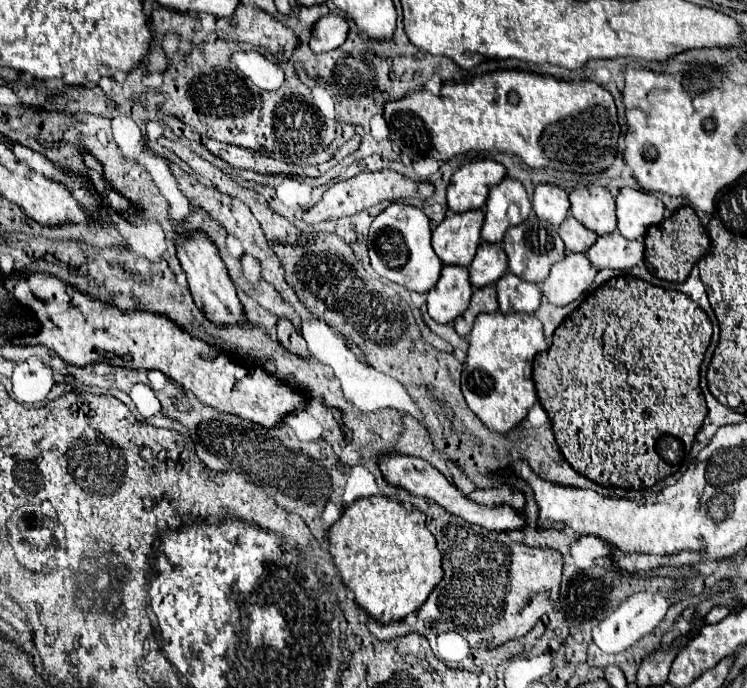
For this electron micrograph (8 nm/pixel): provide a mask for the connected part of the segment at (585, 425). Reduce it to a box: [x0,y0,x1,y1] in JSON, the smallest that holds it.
[533,276,713,490]

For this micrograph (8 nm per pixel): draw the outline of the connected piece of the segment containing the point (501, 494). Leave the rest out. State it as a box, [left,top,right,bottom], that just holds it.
[469,486,525,510]

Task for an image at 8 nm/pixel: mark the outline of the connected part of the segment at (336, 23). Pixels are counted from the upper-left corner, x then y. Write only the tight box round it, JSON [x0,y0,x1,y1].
[309,14,349,54]

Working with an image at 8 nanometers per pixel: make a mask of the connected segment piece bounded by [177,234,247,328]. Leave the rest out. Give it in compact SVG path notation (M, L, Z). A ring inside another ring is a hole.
M193 234L189 238L179 238L177 256L187 274L191 296L193 296L195 304L199 304L199 310L203 310L203 314L207 314L207 320L215 320L215 324L219 324L223 328L227 328L227 324L245 324L247 322L243 306L237 298L237 288L231 282L227 268L219 258L217 248L211 244L211 240L207 240L205 234Z

